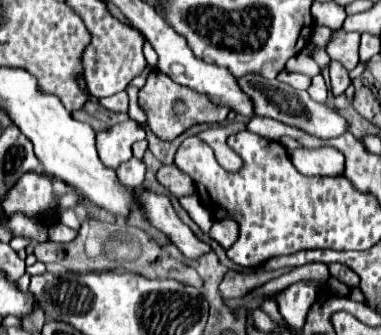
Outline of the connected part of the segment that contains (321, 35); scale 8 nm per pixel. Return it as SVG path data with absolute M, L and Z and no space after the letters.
M315 26L311 40L313 40L317 46L325 48L325 46L327 46L327 40L331 38L331 34L333 34L333 30L329 30L329 28L325 28L325 26Z

